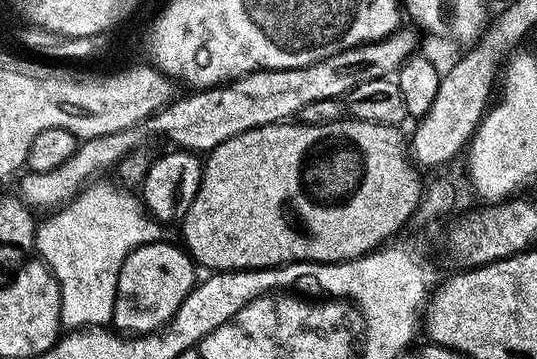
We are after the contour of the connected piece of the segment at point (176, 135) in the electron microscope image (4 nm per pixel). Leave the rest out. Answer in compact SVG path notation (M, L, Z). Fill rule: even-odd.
M401 27L383 41L371 41L369 45L344 49L343 52L325 57L323 61L304 69L258 69L254 73L247 73L245 77L238 77L235 81L211 89L189 92L189 97L182 98L180 106L169 117L167 112L155 112L129 129L81 140L70 159L66 159L56 169L42 173L25 172L25 177L20 181L20 197L28 204L25 206L36 211L63 209L85 186L95 182L101 176L99 173L104 173L107 169L115 170L127 153L143 145L164 140L169 141L172 144L169 146L176 149L204 155L214 147L226 143L226 139L234 135L242 135L260 125L279 125L295 118L302 107L306 107L306 103L343 98L350 89L350 82L357 83L367 81L368 78L395 74L417 52L417 30L412 29ZM347 77L351 80L349 83Z

